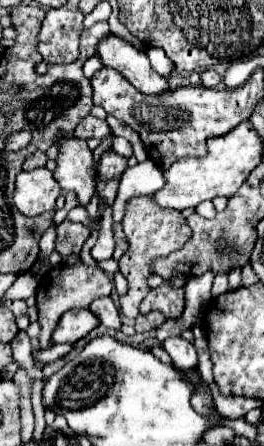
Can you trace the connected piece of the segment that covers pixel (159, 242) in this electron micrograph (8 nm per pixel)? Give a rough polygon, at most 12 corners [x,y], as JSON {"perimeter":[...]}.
{"perimeter":[[152,196],[128,200],[122,226],[130,248],[118,260],[128,280],[126,318],[150,290],[156,258],[180,250],[190,226]]}

